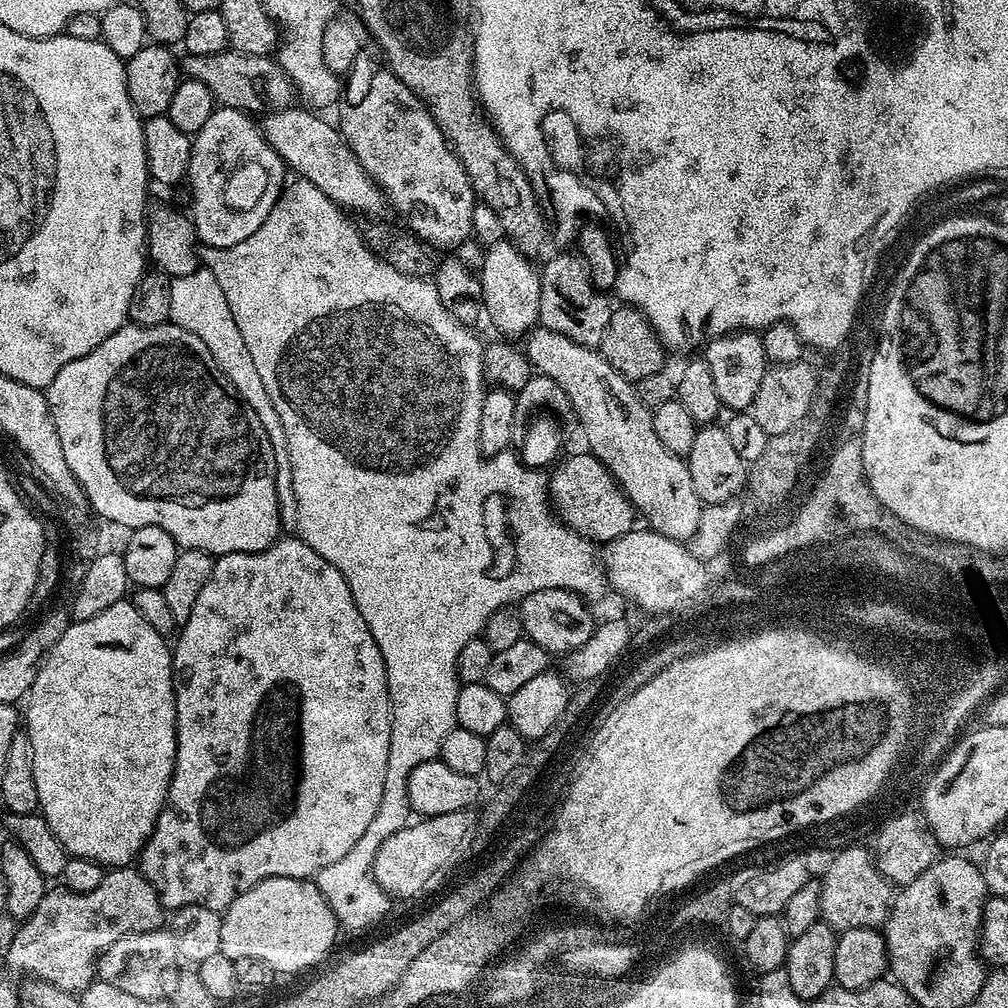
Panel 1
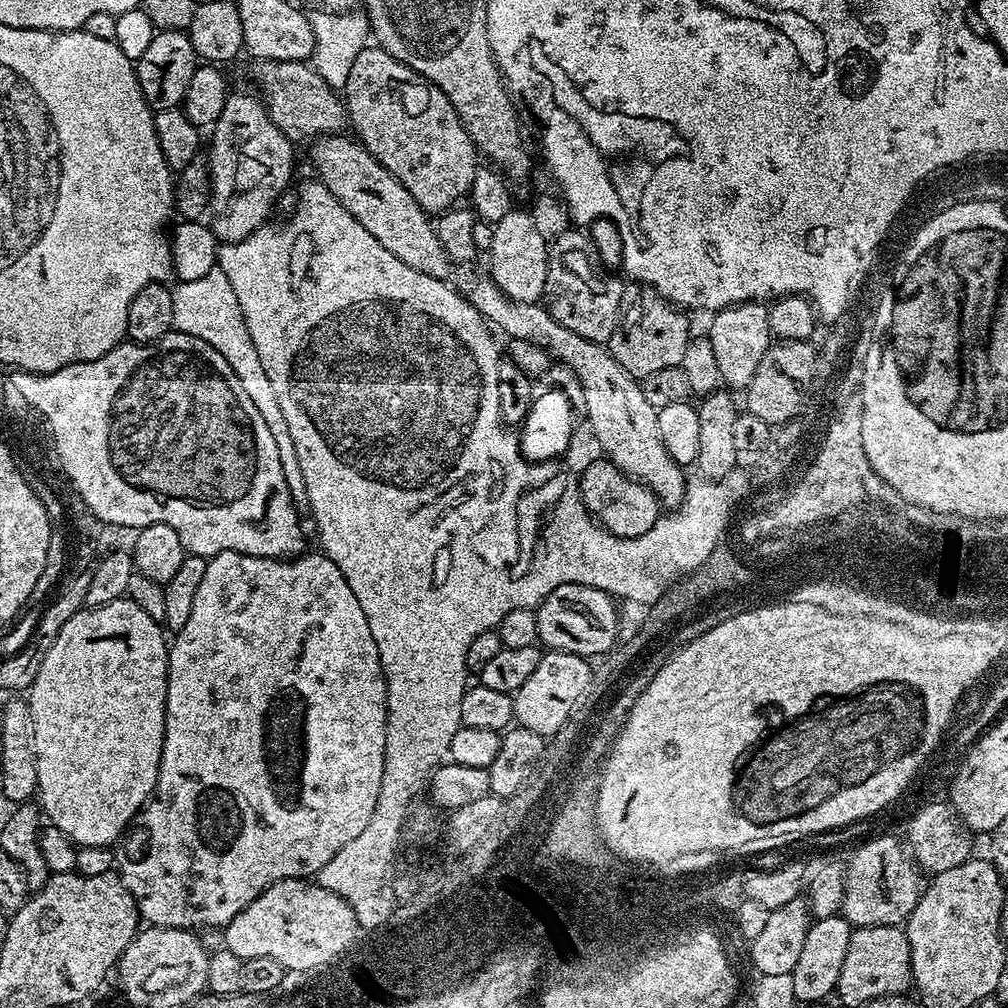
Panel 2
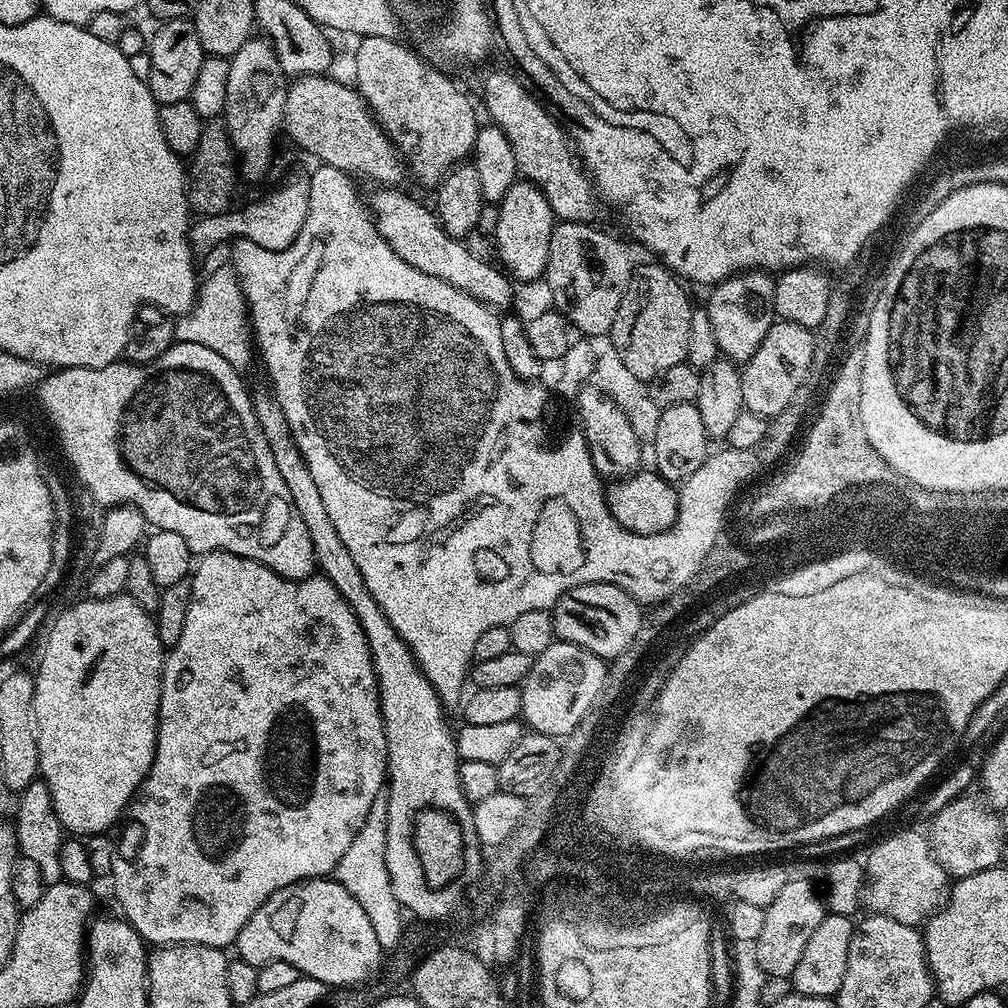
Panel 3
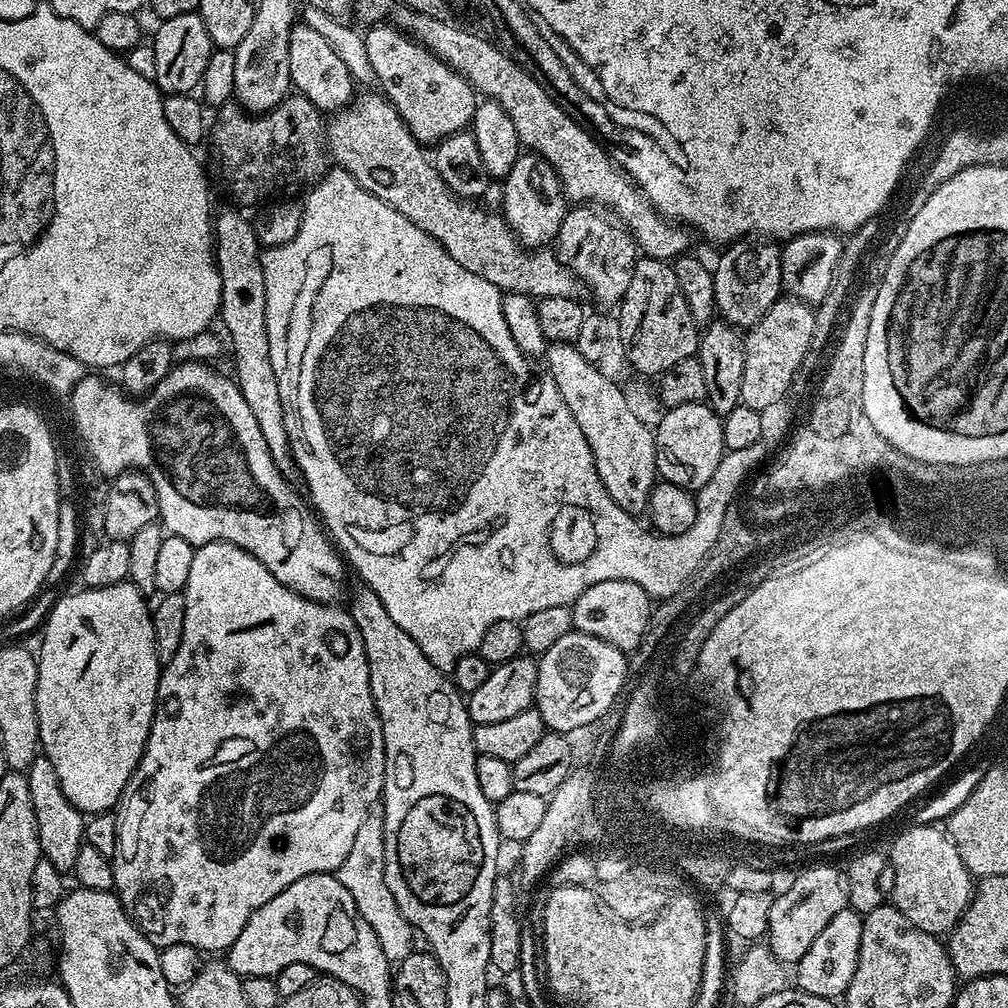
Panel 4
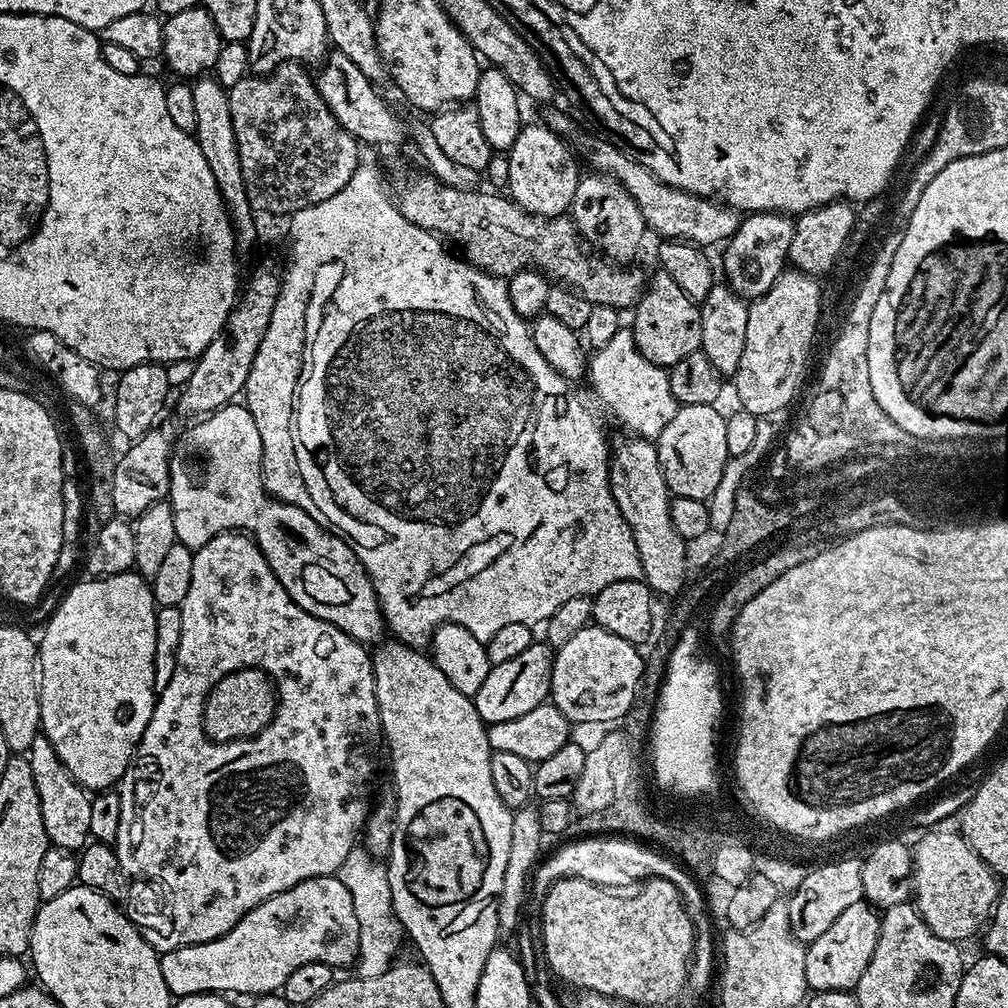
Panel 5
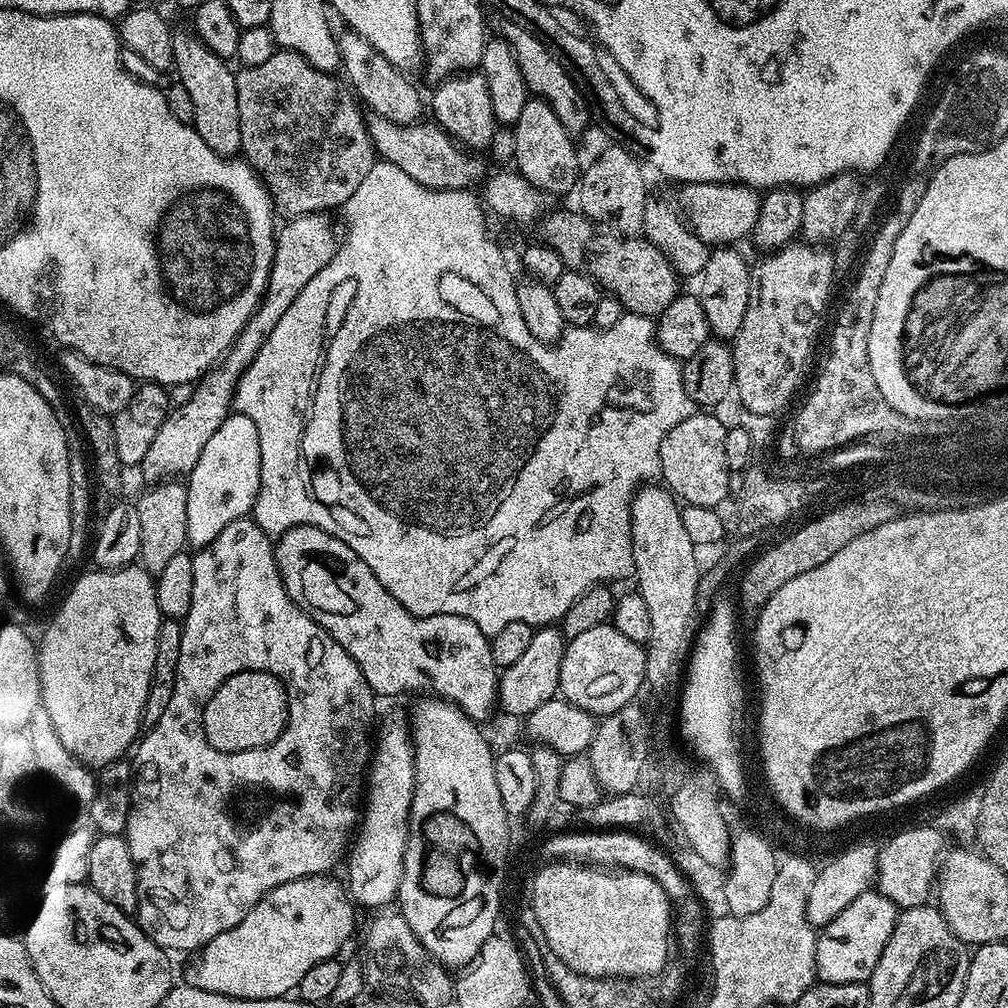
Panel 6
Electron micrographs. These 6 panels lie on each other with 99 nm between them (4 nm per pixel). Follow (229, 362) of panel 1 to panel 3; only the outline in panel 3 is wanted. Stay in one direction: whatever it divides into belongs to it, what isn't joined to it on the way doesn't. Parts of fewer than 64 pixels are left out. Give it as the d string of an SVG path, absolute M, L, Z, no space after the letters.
M216 268L205 280L203 277L196 294L196 305L176 320L176 340L198 342L198 346L206 346L214 350L214 354L222 354L222 358L237 370L251 366L254 348L250 337L250 316L235 268Z

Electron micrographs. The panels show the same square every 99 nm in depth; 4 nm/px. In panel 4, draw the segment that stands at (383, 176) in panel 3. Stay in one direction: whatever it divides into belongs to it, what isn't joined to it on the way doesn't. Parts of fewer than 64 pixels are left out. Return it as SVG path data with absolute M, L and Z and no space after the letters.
M372 90L361 91L348 107L335 113L326 124L326 151L339 167L346 169L370 194L374 194L379 200L398 210L398 214L414 222L414 226L418 226L428 236L433 236L446 250L446 254L450 254L450 258L458 262L458 266L466 266L470 274L486 278L486 282L500 289L501 293L517 292L533 297L537 301L559 296L578 301L585 299L585 282L559 260L555 251L524 247L516 239L512 228L504 221L500 212L491 212L479 203L462 200L448 189L446 182L442 182L429 153L428 156L424 153L427 151L410 134L398 110L393 104L389 104L383 95Z

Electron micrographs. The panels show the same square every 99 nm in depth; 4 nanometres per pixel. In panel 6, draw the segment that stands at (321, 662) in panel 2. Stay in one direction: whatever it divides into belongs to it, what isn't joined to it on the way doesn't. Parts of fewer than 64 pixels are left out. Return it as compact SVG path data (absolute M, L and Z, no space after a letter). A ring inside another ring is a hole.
M245 518L230 522L205 548L199 549L192 556L192 561L194 598L190 598L190 610L182 621L184 626L182 650L178 650L178 674L174 678L174 695L170 697L170 703L166 705L162 718L158 718L158 722L151 725L135 745L132 805L126 833L130 854L136 863L140 900L136 904L134 916L140 929L160 948L171 950L173 953L188 952L187 954L203 948L205 944L218 938L218 934L234 930L234 926L238 926L238 922L242 922L242 918L246 918L246 914L250 914L250 910L254 910L256 903L270 890L298 878L331 873L332 867L339 860L341 863L362 812L366 773L370 763L370 753L374 748L372 719L376 716L376 703L378 703L372 687L368 685L366 678L362 678L362 670L354 662L354 658L350 658L350 654L346 654L346 650L338 646L335 638L321 624L314 623L292 601L276 568L273 541L268 533L260 529L255 519ZM260 668L276 668L276 672L280 672L280 676L288 680L288 688L292 688L292 724L289 724L285 736L281 736L280 744L276 744L276 748L268 748L268 752L244 752L244 756L223 756L222 750L214 750L214 746L206 742L206 734L202 734L202 709L206 707L206 702L210 702L210 698L214 698L218 686L226 682L226 678L234 676L238 670Z

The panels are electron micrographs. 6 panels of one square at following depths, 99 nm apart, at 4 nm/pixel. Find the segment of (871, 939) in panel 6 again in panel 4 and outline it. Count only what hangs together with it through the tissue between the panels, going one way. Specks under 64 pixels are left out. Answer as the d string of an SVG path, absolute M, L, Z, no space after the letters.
M847 907L838 910L834 918L814 938L810 950L802 954L802 958L794 965L796 972L795 987L806 990L806 994L819 994L822 998L836 1000L843 997L850 986L850 978L854 978L854 966L858 966L858 946L862 942L863 915Z

